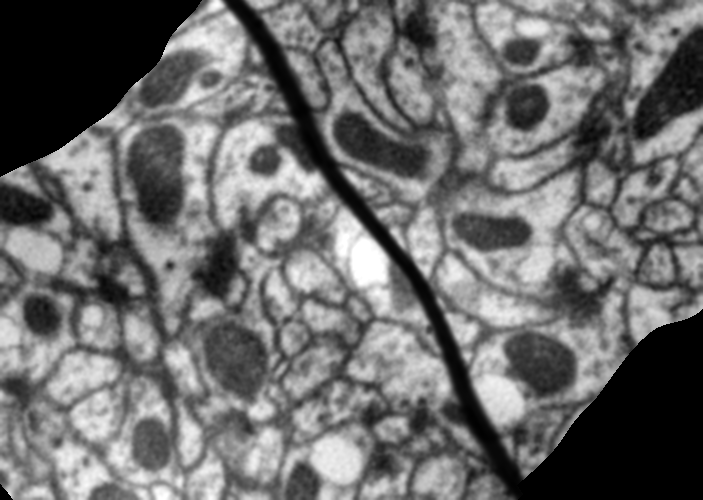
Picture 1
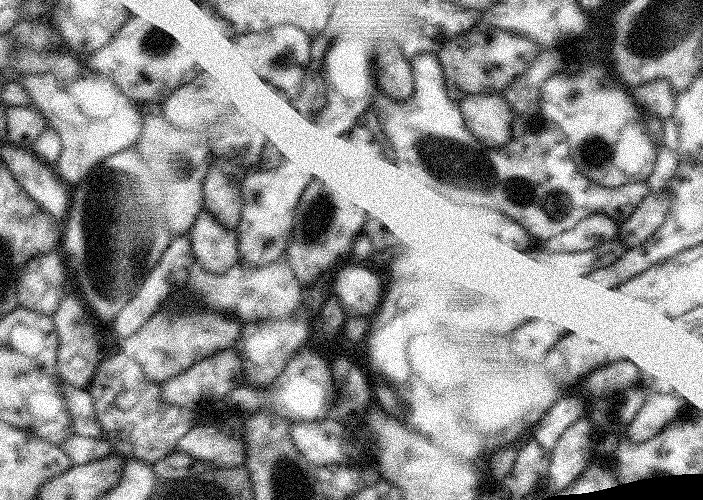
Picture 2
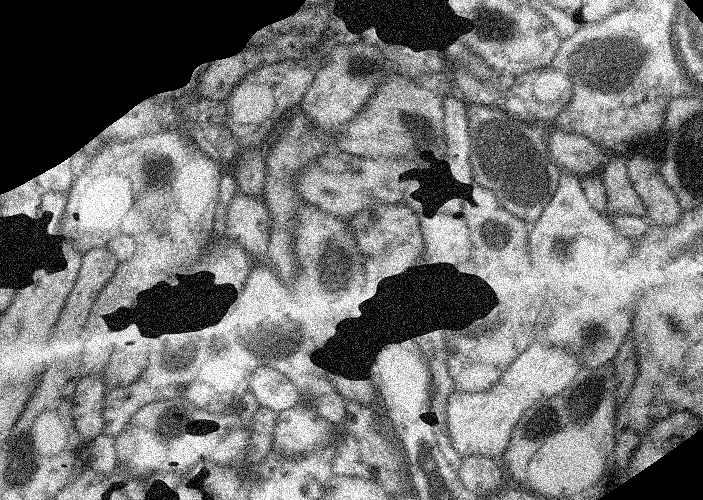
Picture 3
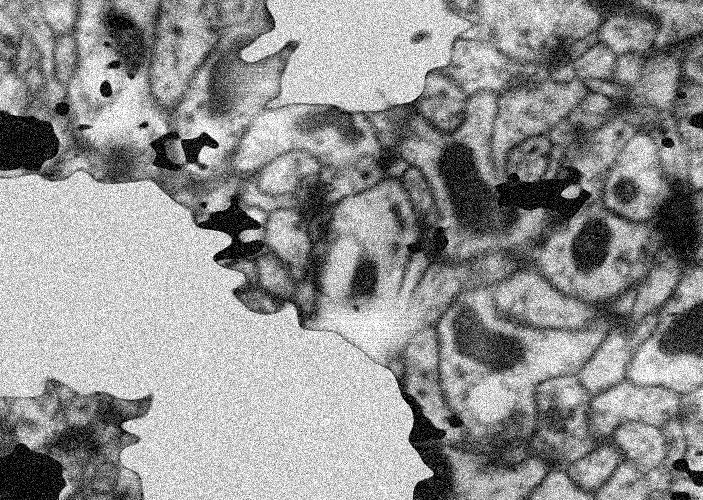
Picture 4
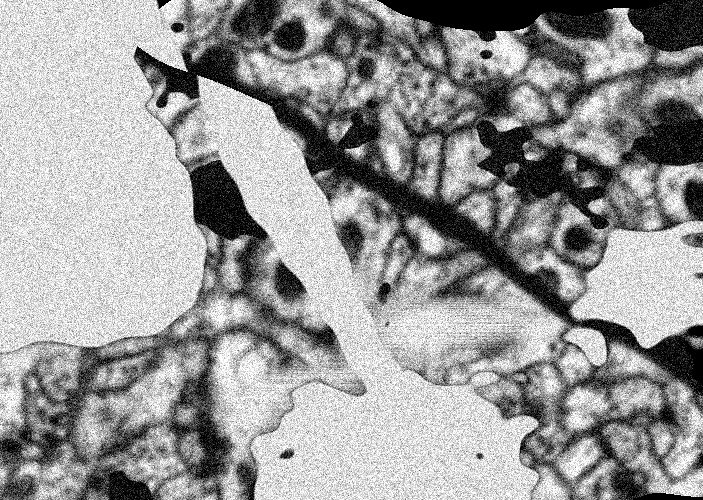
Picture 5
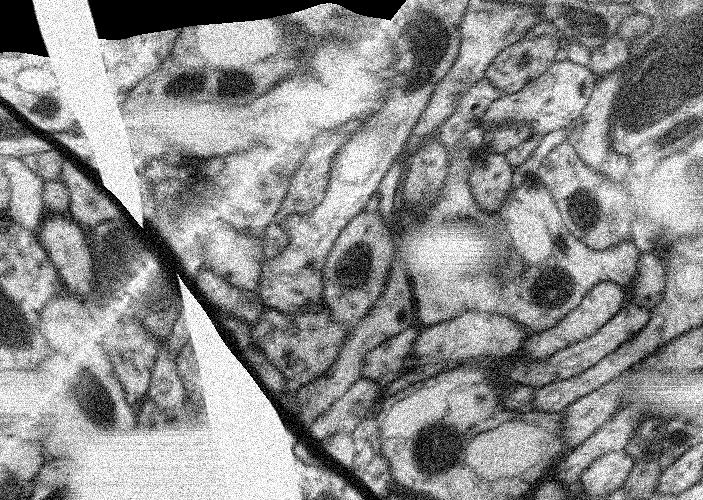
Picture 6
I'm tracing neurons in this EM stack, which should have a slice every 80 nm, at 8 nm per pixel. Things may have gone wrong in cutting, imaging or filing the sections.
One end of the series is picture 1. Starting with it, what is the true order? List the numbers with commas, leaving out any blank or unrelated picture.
1, 4, 5, 2, 3, 6

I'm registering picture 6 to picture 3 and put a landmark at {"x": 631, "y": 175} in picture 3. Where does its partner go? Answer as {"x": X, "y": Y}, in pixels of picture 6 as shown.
{"x": 11, "y": 195}

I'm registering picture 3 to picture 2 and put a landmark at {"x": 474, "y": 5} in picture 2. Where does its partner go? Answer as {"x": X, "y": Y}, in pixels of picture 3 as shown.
{"x": 332, "y": 485}

